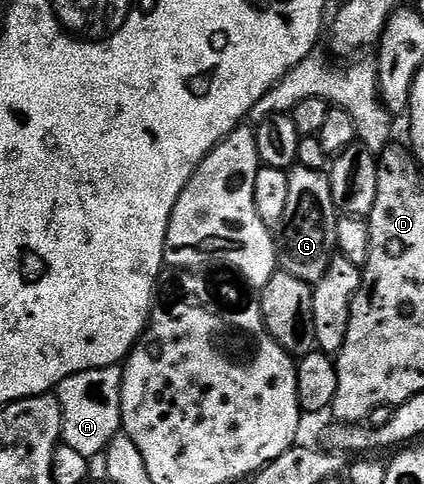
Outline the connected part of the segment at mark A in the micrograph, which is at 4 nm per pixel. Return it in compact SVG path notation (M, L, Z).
M113 364L107 368L84 370L64 378L56 389L62 411L61 443L72 446L89 461L101 457L117 432L122 431L122 370Z

